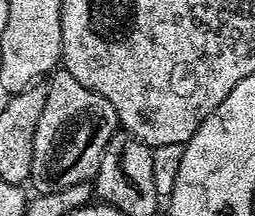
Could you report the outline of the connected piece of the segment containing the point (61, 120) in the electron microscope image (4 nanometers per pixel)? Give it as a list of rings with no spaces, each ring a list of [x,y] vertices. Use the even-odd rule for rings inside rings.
[[[56,70],[50,76],[46,89],[45,109],[41,109],[41,121],[37,121],[37,133],[33,137],[33,165],[29,180],[30,186],[35,186],[34,190],[41,195],[57,193],[61,189],[69,189],[69,185],[90,180],[98,168],[104,149],[119,127],[119,118],[113,105],[109,105],[109,101],[105,101],[105,97],[93,89],[81,85],[81,81],[77,81],[77,77],[70,75],[67,70]]]

